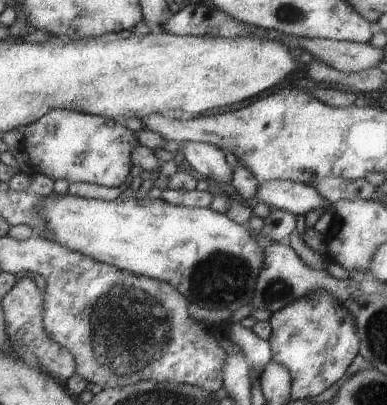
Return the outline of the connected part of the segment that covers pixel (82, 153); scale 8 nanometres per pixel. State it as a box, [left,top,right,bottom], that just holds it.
[20,110,140,186]

